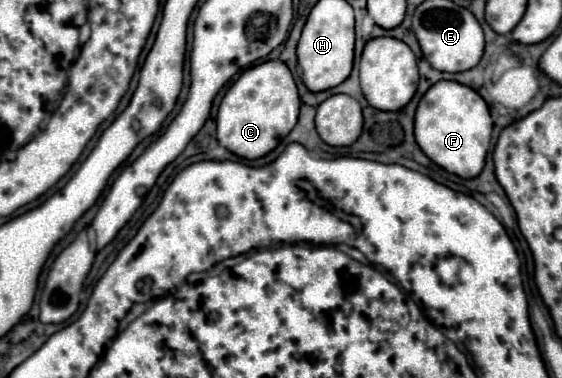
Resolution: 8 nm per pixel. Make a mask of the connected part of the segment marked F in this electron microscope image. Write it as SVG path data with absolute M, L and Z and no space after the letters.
M440 80L422 96L416 110L416 142L422 152L444 170L460 178L478 176L486 164L490 136L490 110L476 90L454 80Z

